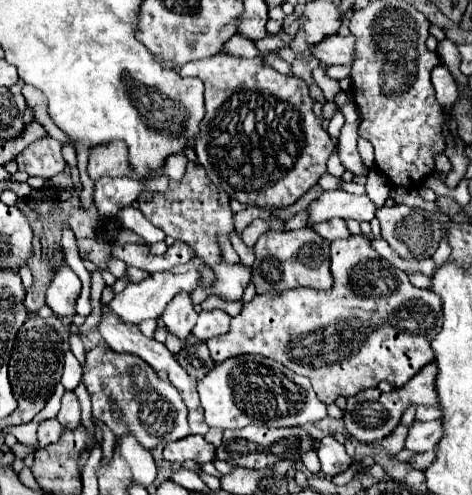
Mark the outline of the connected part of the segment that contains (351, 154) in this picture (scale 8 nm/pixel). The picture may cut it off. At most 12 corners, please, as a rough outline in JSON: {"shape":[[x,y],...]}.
{"shape":[[354,101],[340,109],[346,123],[338,137],[338,155],[354,175],[368,173],[356,141],[360,113]]}

